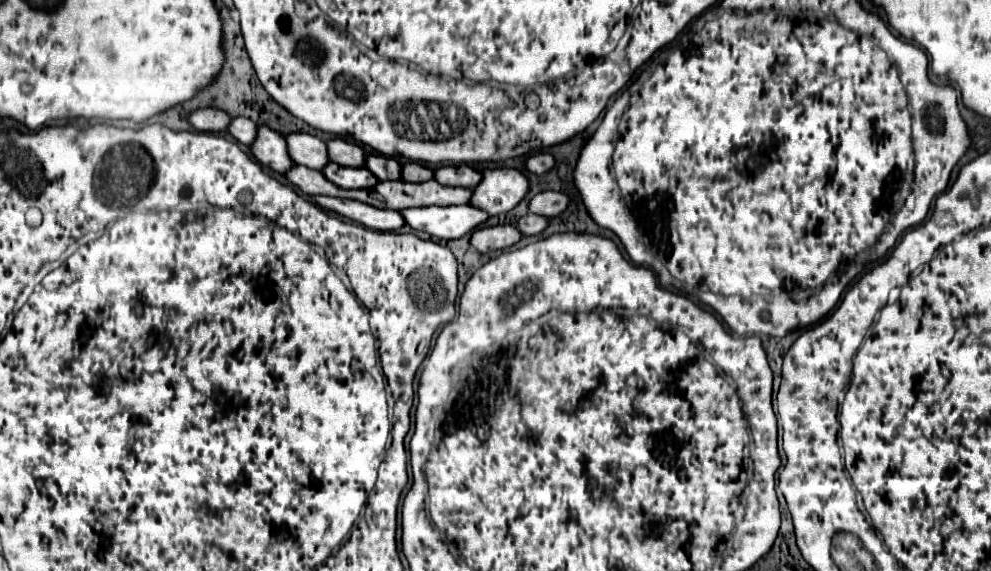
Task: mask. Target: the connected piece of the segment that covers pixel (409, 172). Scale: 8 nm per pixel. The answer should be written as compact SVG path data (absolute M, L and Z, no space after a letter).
M408 162L402 166L402 180L406 182L426 182L434 178L434 170L422 166L422 164L416 164L416 162Z

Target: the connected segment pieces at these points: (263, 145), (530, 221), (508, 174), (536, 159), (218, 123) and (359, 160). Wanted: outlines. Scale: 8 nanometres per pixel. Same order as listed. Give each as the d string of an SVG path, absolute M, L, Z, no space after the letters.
M258 128L258 138L250 148L258 162L262 162L264 166L270 166L280 174L286 174L294 166L294 160L288 154L284 136L270 128Z
M526 214L524 218L518 220L518 228L522 230L524 236L534 236L534 234L540 234L542 230L546 230L546 226L550 224L550 218L546 216L538 216L538 214Z
M516 168L484 170L482 182L474 188L472 206L486 210L488 214L506 214L520 204L528 194L530 182L526 174Z
M538 152L538 154L534 154L534 156L530 156L526 160L528 170L534 172L534 174L546 174L546 172L550 172L554 168L554 164L556 164L556 160L548 152Z
M204 108L190 114L190 124L200 132L226 132L230 116L218 108Z
M342 138L328 140L328 154L330 154L330 160L340 166L362 168L366 164L366 152L358 144L350 144Z

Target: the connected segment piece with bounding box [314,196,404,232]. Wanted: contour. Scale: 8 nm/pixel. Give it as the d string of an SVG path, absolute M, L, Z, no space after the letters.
M314 196L316 204L322 206L324 210L336 212L340 216L346 216L366 228L372 230L398 230L404 226L404 218L400 212L386 212L356 200L342 200L342 198L330 198L330 196Z

